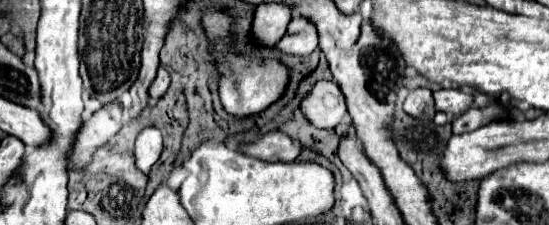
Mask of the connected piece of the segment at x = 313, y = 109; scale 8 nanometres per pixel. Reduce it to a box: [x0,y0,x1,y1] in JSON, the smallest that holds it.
[300,81,346,129]

